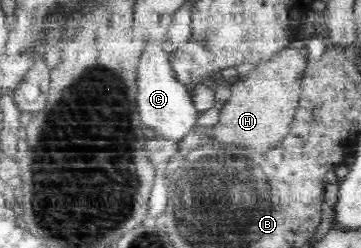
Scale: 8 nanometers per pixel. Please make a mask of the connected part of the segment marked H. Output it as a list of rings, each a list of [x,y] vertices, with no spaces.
[[[305,44],[279,50],[270,61],[258,64],[247,76],[229,85],[232,96],[219,105],[220,120],[209,128],[212,141],[263,152],[284,139],[301,98],[301,81],[307,68]]]

